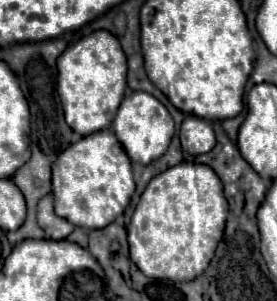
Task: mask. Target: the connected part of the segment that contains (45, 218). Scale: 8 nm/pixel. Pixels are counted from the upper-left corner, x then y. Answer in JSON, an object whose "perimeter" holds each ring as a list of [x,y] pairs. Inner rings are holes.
{"perimeter":[[[52,194],[44,196],[38,204],[38,224],[46,232],[48,240],[64,240],[74,230],[74,224],[56,216]]]}

